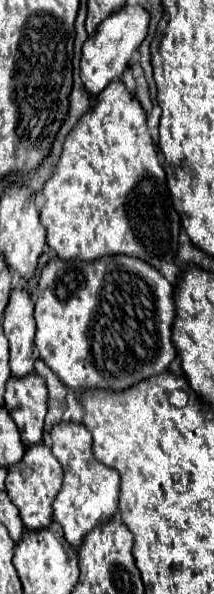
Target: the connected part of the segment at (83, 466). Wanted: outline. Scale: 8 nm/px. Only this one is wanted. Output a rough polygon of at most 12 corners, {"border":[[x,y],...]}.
{"border":[[74,422],[50,432],[64,468],[54,520],[78,550],[118,514],[120,476]]}

